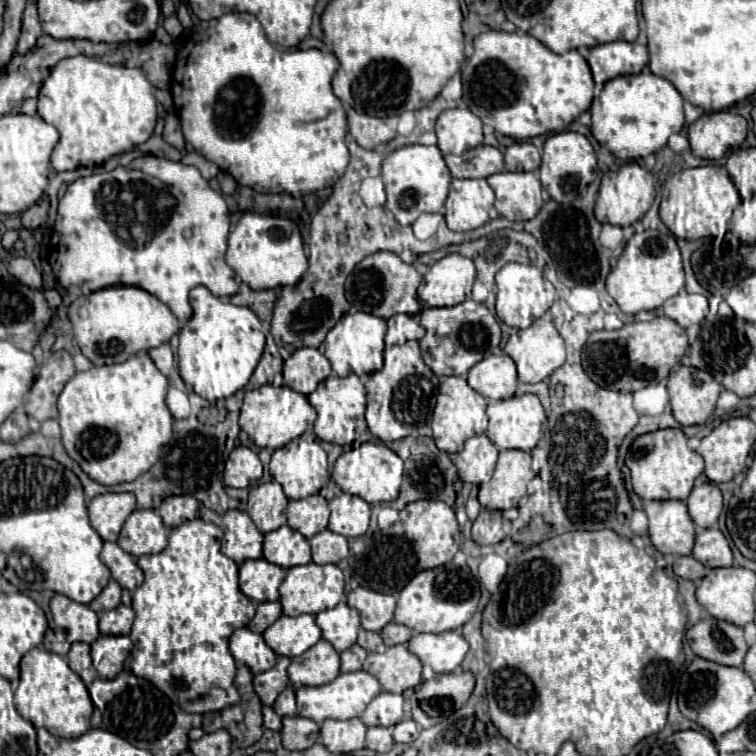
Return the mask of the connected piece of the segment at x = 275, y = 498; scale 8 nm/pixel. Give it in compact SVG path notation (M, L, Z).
M278 482L258 484L250 492L252 494L248 494L248 516L252 510L252 520L260 532L272 532L286 524L288 498Z

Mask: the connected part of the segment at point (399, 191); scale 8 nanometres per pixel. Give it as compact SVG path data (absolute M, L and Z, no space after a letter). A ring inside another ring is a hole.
M402 146L382 162L382 180L386 186L386 206L400 224L412 224L424 212L438 212L448 196L452 176L444 164L438 146Z

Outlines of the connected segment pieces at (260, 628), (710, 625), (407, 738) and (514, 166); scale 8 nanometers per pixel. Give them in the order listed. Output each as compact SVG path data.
M262 602L256 606L256 616L250 620L248 628L252 632L264 632L268 626L272 626L282 616L280 602Z
M706 618L694 624L686 638L696 656L724 666L742 666L748 652L744 630L718 618Z
M402 720L392 728L392 736L396 742L414 742L420 734L420 728L414 720Z
M516 142L504 150L504 162L510 172L536 170L540 166L540 152L530 142Z

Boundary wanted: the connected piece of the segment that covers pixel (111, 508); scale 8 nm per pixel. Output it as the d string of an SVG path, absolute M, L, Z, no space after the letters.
M130 492L124 494L100 494L92 498L88 506L90 524L100 534L102 540L116 542L126 518L136 510L136 496Z

